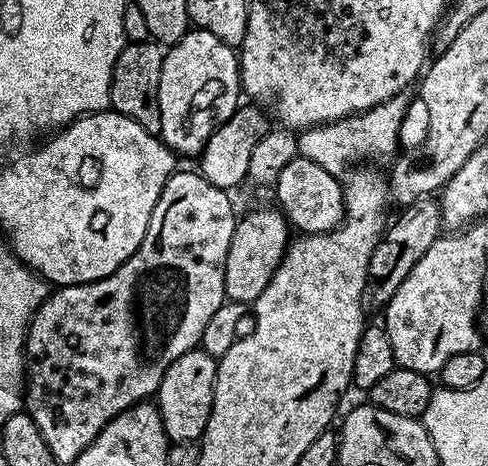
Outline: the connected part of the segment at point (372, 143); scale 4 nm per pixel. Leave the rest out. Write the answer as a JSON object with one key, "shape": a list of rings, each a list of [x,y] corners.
{"shape":[[[398,92],[393,98],[373,106],[367,112],[360,112],[357,116],[346,116],[334,124],[318,124],[316,128],[300,131],[297,136],[299,155],[338,178],[360,162],[375,162],[371,160],[378,156],[393,155],[399,144],[399,131],[403,128],[407,107],[411,104],[409,97],[407,92]]]}

